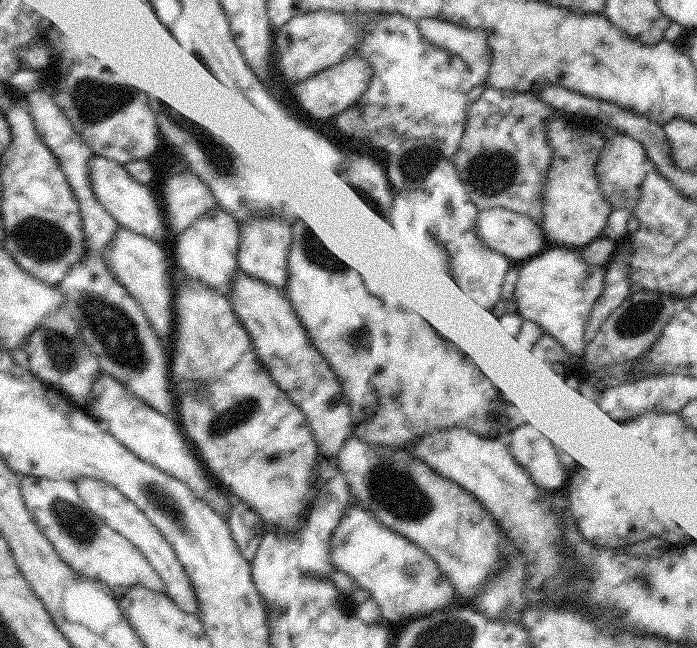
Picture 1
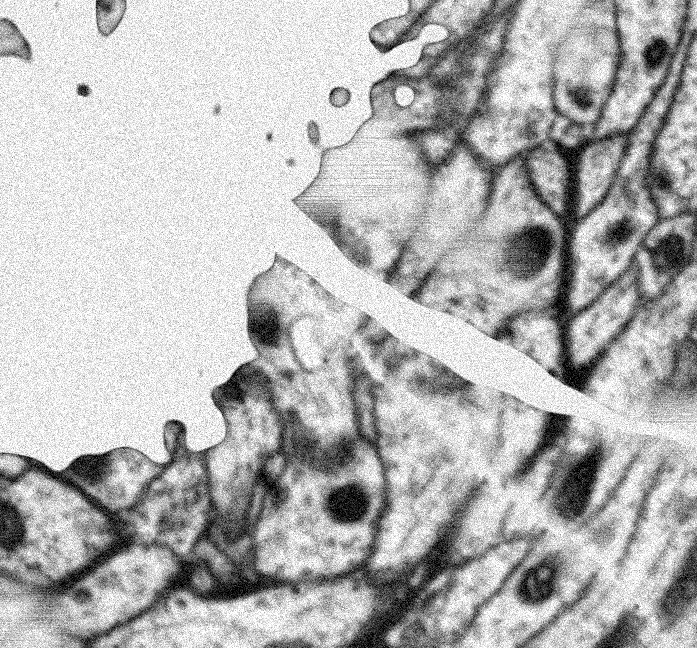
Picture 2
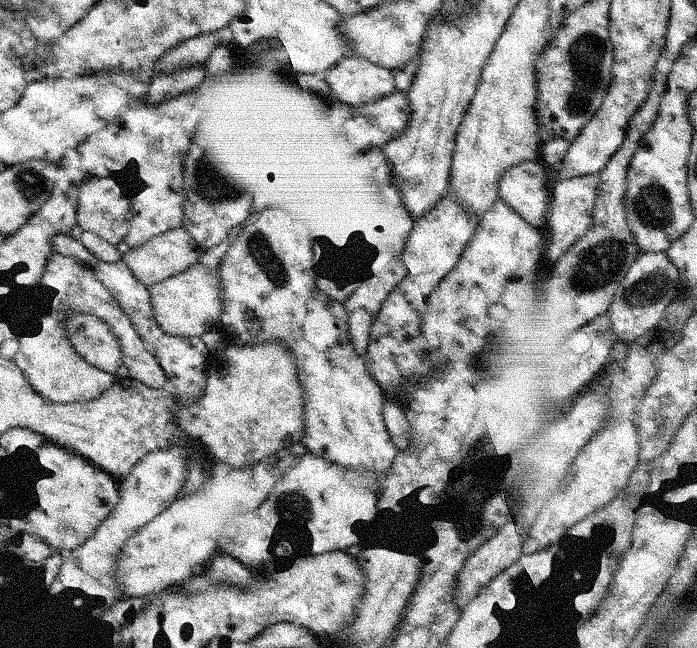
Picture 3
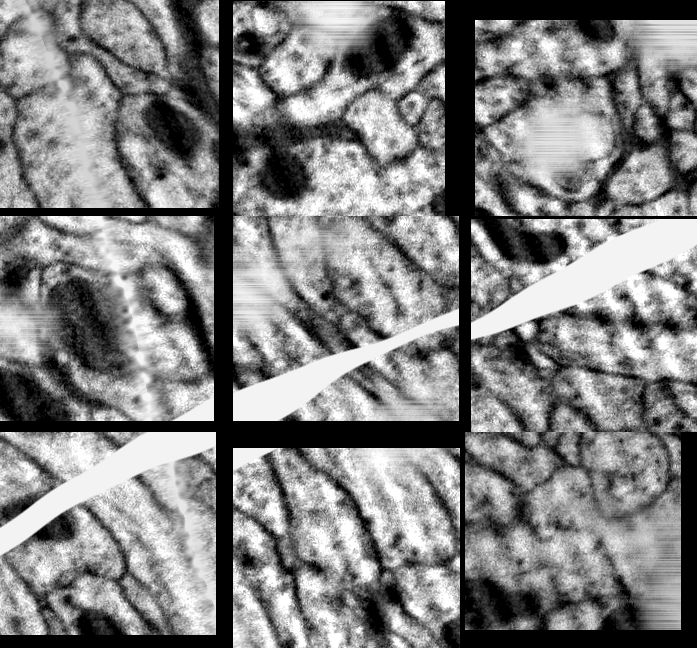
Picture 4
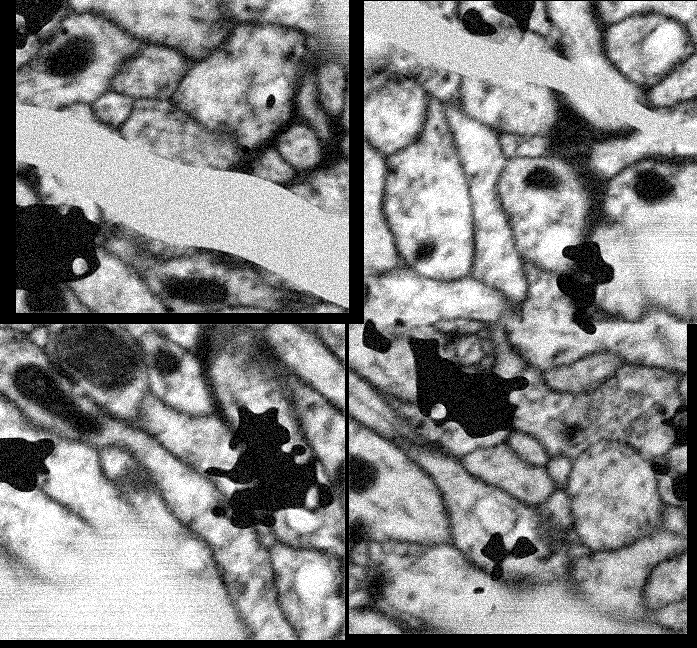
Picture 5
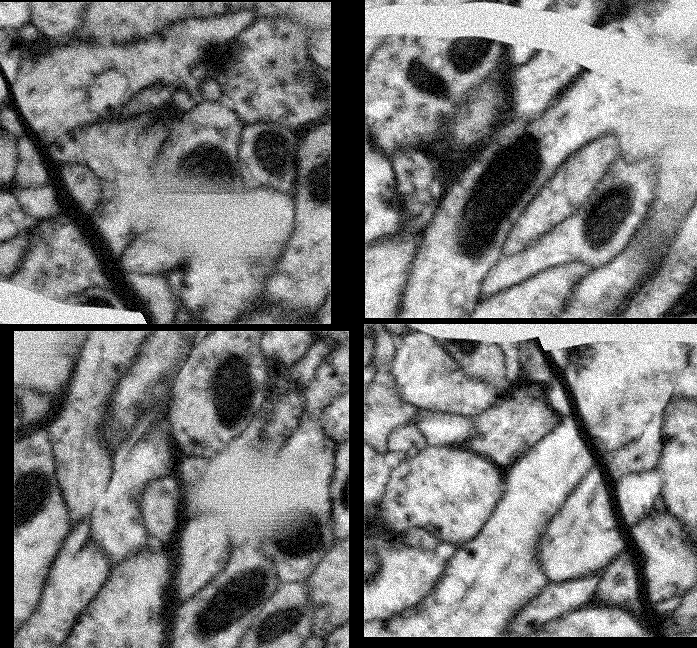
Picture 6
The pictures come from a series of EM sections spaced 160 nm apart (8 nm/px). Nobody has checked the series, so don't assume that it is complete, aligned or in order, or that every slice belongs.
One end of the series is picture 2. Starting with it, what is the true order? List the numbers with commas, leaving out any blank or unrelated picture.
2, 3, 6, 1, 5, 4

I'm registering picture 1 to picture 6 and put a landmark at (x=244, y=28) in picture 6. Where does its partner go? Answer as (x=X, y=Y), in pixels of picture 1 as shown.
(x=447, y=51)

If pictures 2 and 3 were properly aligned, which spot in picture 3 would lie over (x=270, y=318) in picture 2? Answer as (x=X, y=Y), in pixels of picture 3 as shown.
(x=279, y=297)

